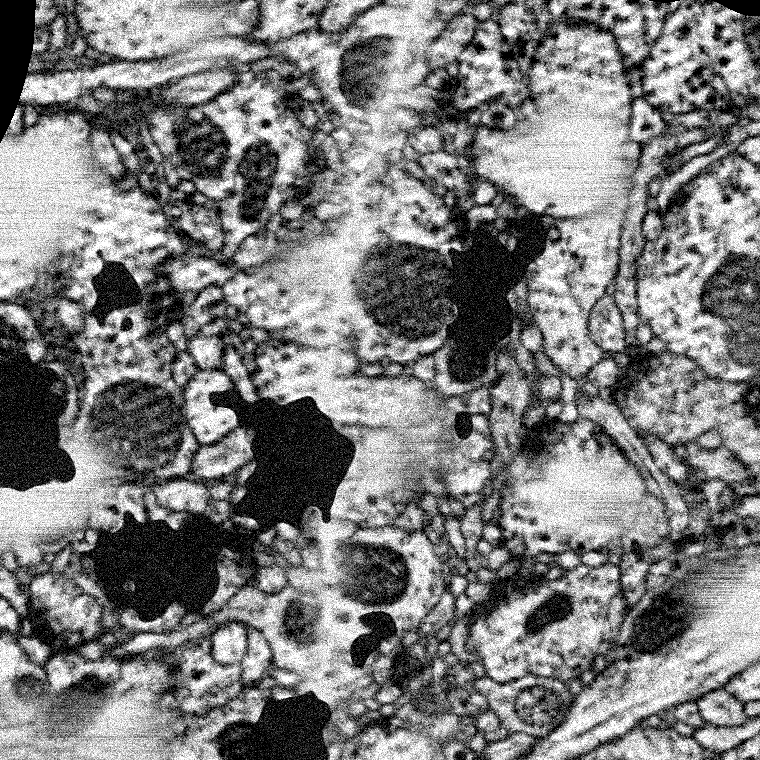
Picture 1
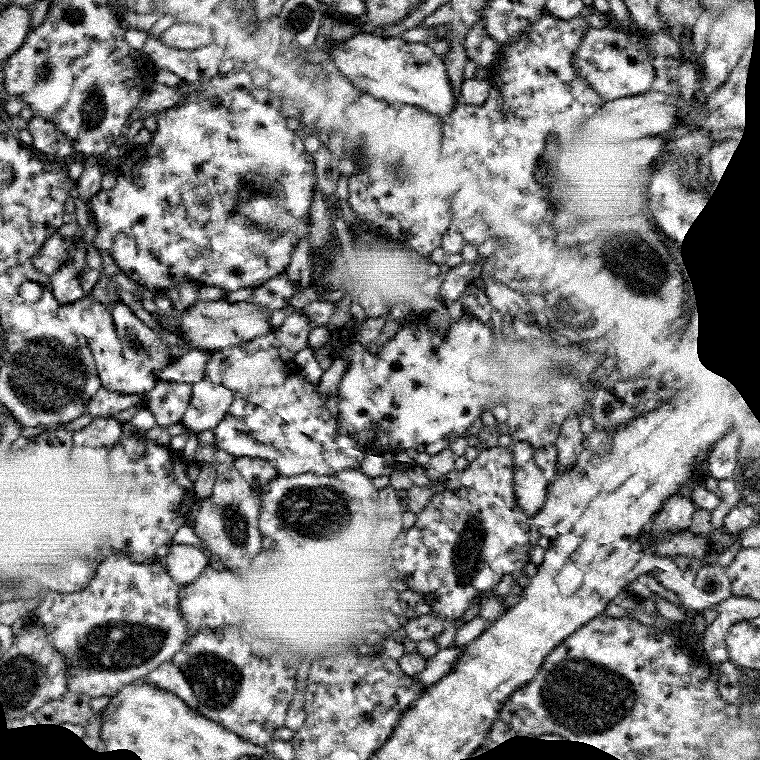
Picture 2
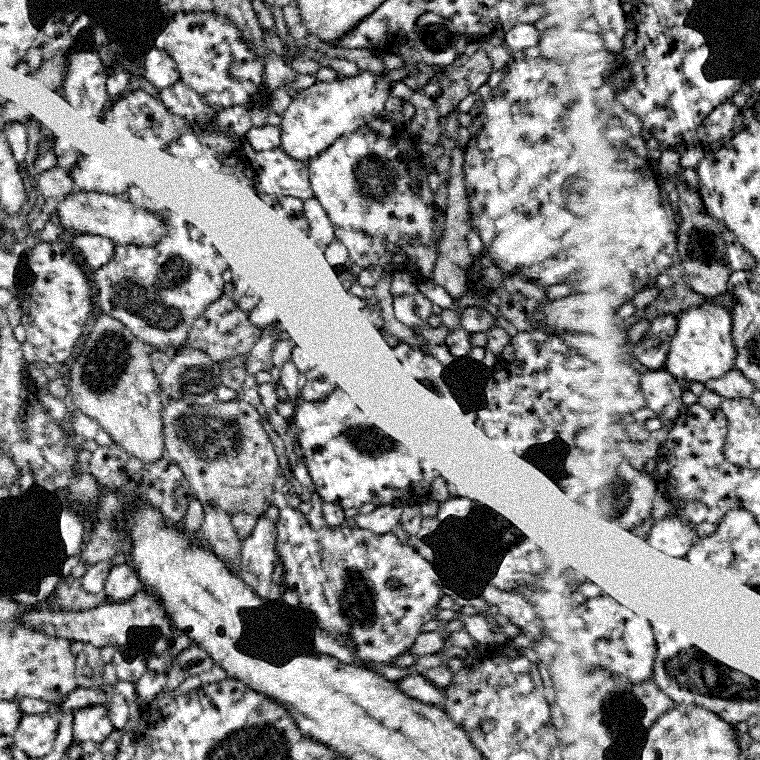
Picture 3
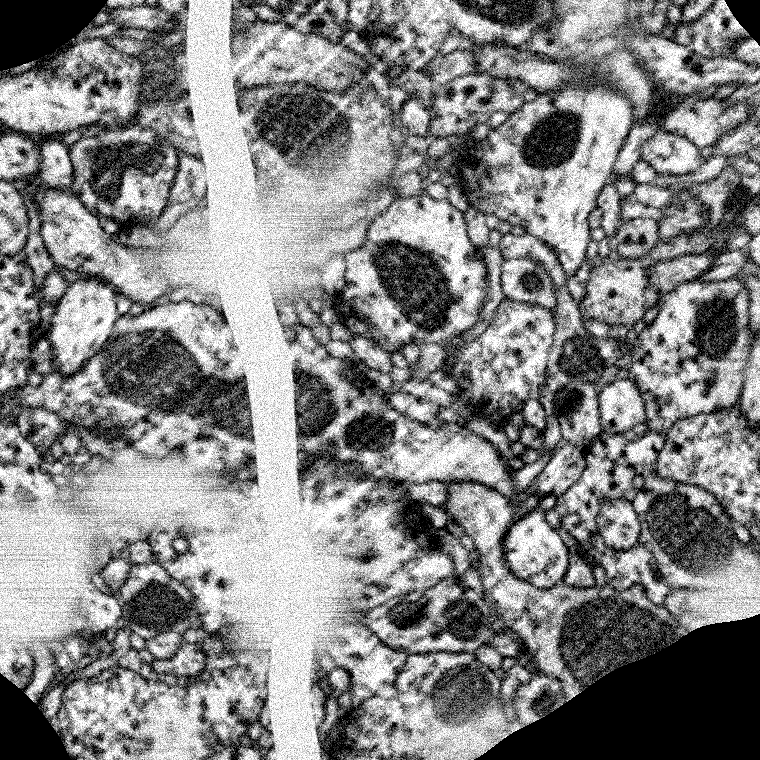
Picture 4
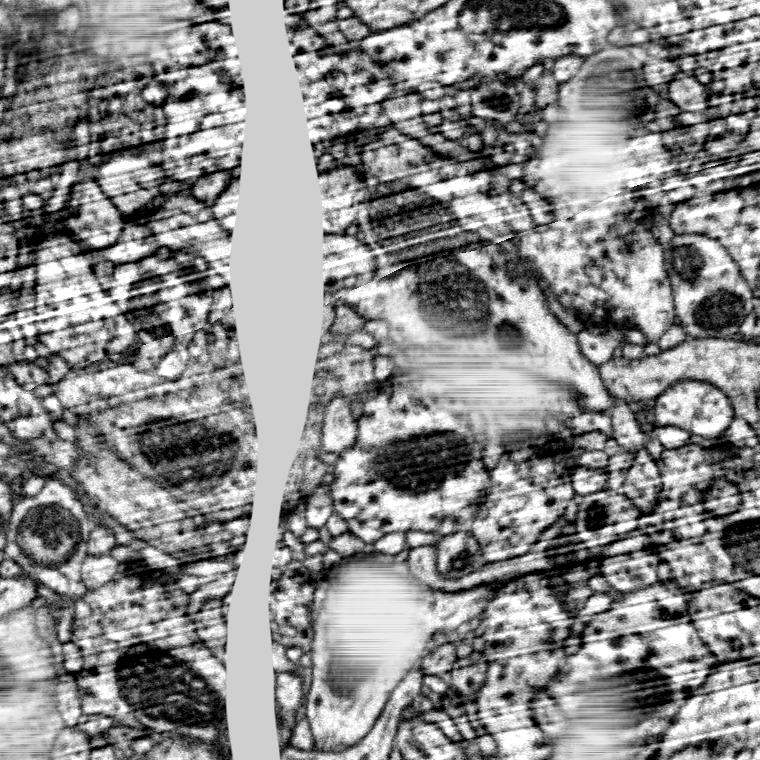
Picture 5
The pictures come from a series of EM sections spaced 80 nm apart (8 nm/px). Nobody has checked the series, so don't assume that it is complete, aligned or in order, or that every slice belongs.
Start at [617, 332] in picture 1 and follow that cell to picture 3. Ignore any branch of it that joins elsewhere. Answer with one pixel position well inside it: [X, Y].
[322, 232]

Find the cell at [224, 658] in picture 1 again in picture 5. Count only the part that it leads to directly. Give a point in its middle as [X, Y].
[629, 564]

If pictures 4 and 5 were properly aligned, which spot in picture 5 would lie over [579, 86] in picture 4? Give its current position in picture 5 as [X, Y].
[322, 699]

